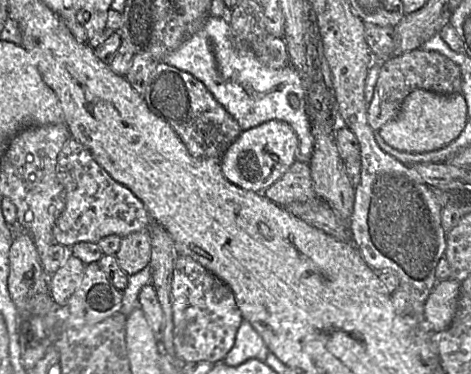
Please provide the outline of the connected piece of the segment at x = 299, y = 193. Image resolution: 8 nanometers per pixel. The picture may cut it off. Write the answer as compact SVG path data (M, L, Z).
M297 159L286 173L263 194L280 206L316 198L310 164Z

